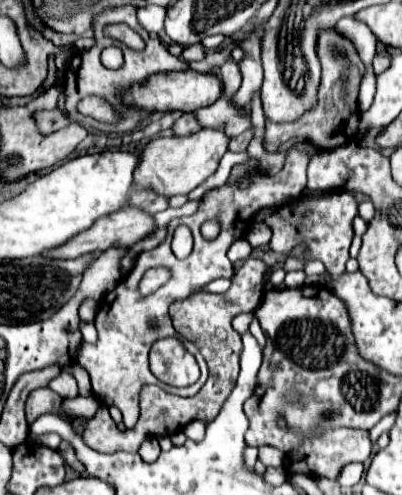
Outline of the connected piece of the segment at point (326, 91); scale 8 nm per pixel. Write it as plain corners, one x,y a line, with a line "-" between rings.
336,28
324,30
318,36
318,58
322,64
324,72
324,82
320,84
318,90
318,108
310,112
310,116
302,116
298,124
266,124
266,138
264,138
264,150
266,152
276,152
284,142
292,140
292,136
304,136
306,142
310,142
318,150
336,150
346,142
336,142
338,138
352,140
356,138
358,132
358,122
360,122
360,112
358,112
358,92
362,78
366,74
366,66
352,44
346,36
342,36

